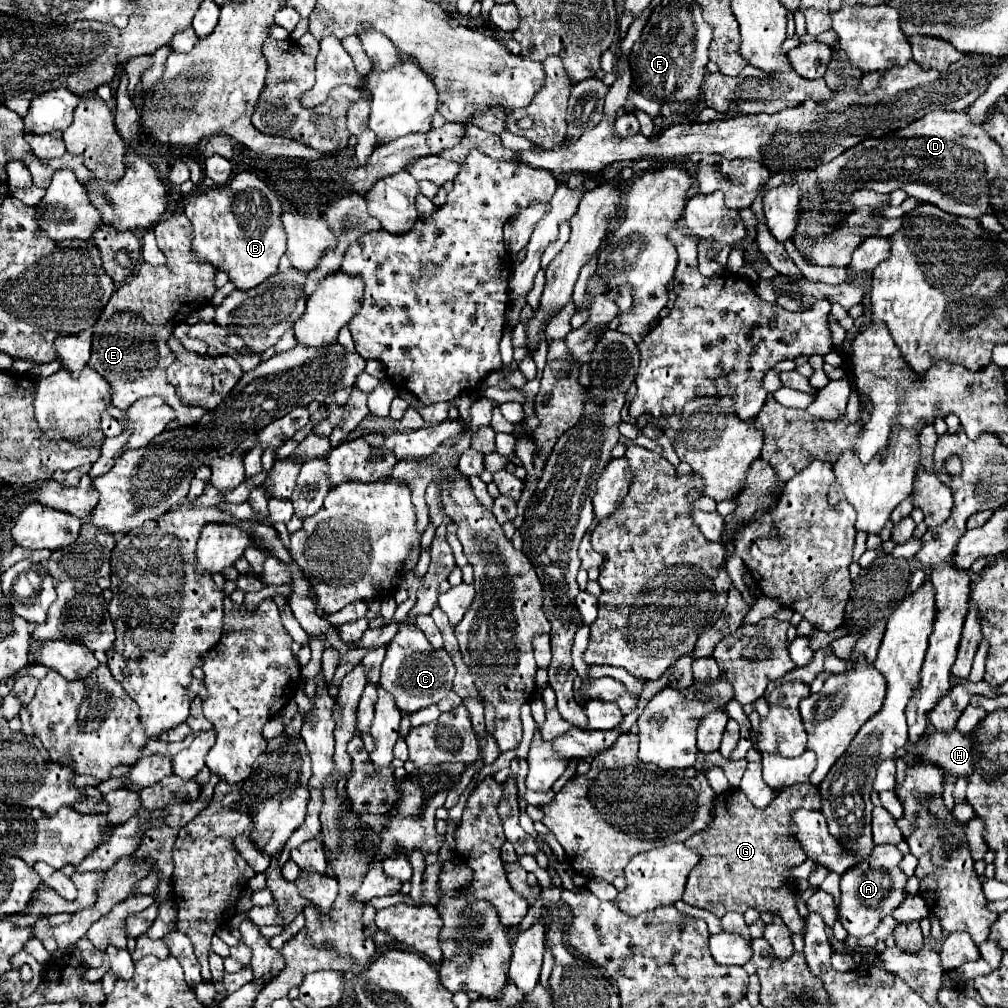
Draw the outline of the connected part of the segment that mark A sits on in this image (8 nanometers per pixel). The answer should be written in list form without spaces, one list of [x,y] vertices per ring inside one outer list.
[[[879,844],[873,848],[865,864],[857,864],[855,868],[849,868],[841,876],[841,904],[839,904],[841,918],[839,922],[851,936],[861,938],[861,936],[875,932],[881,918],[885,918],[887,914],[893,914],[893,910],[907,898],[907,892],[905,892],[907,876],[899,868],[901,860],[903,860],[903,854],[897,850],[897,846]]]

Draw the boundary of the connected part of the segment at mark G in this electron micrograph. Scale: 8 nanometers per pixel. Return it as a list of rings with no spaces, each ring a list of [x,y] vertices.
[[[795,784],[795,786],[785,788],[785,792],[779,792],[777,798],[773,800],[773,810],[769,810],[769,808],[757,810],[741,790],[729,790],[727,794],[717,796],[717,812],[715,812],[713,824],[709,824],[709,828],[705,828],[705,832],[697,832],[697,836],[691,836],[687,840],[689,846],[697,846],[697,850],[701,854],[701,862],[689,874],[683,902],[709,910],[709,912],[715,912],[715,916],[719,916],[719,918],[731,910],[743,914],[747,908],[755,908],[757,912],[781,912],[781,918],[789,926],[789,930],[803,934],[805,920],[799,916],[799,912],[795,908],[799,890],[797,890],[797,882],[789,876],[789,868],[805,862],[807,856],[801,850],[801,846],[797,844],[797,840],[793,840],[789,816],[797,808],[817,810],[821,804],[819,800],[821,800],[821,796],[819,796],[819,792],[813,792],[811,784]]]

